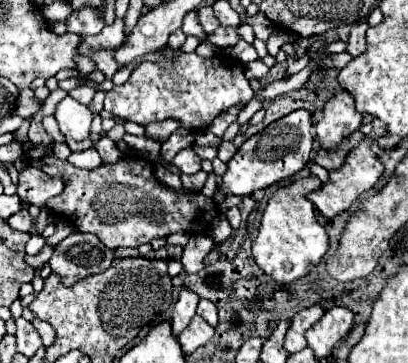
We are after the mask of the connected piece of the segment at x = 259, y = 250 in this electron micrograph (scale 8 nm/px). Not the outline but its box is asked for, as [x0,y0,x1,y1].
[253,177,329,283]

